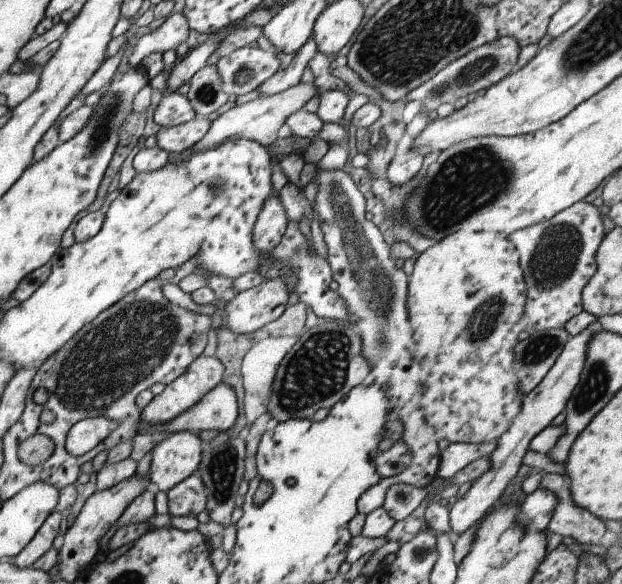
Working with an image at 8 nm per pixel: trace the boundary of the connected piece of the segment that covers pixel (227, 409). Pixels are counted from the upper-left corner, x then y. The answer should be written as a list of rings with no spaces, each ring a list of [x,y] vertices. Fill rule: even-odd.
[[[220,381],[194,407],[178,413],[176,417],[162,421],[160,425],[142,423],[138,419],[136,425],[138,425],[138,434],[143,436],[156,433],[156,431],[163,431],[167,434],[179,431],[189,431],[195,434],[198,431],[223,433],[236,423],[239,409],[234,389]]]

